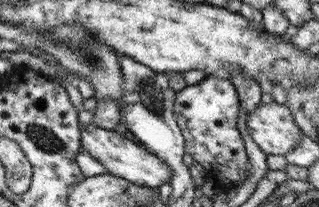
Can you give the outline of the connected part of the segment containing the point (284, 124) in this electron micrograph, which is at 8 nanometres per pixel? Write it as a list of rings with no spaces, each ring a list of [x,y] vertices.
[[[260,103],[246,116],[246,130],[266,155],[285,155],[302,137],[286,104]]]

